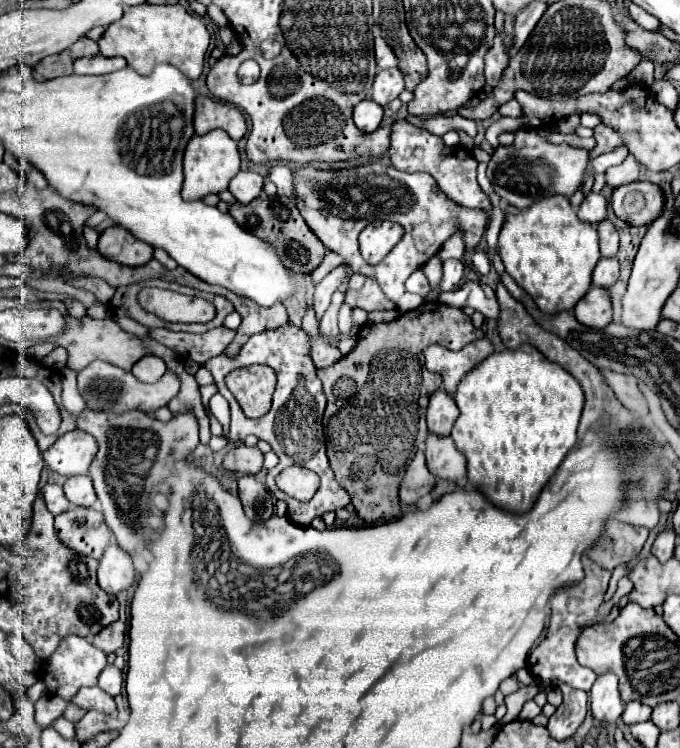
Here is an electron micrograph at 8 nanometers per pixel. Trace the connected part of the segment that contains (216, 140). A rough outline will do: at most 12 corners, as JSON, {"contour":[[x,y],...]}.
{"contour":[[224,130],[192,136],[184,154],[184,200],[218,194],[240,172]]}

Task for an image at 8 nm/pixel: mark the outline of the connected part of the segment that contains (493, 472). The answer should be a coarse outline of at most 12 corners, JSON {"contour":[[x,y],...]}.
{"contour":[[534,346],[460,380],[452,438],[528,512],[578,440],[580,382]]}

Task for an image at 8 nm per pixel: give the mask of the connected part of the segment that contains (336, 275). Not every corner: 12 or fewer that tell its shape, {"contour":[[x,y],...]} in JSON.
{"contour":[[348,264],[316,286],[314,310],[320,322],[332,294],[344,284]]}

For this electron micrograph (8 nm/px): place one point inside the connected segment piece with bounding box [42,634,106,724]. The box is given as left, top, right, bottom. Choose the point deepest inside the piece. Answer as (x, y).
(75, 663)

